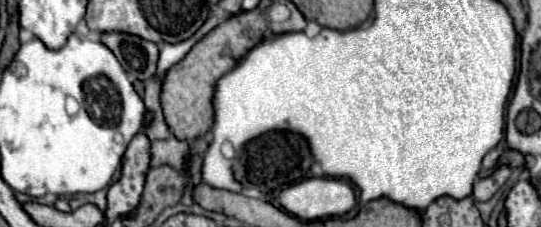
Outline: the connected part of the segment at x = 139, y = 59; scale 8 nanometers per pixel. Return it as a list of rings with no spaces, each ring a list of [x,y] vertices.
[[[118,32],[102,34],[102,42],[114,52],[114,56],[122,64],[122,68],[126,70],[130,80],[144,82],[144,70],[146,70],[144,48],[156,48],[154,42],[142,40],[132,34],[118,34]]]

